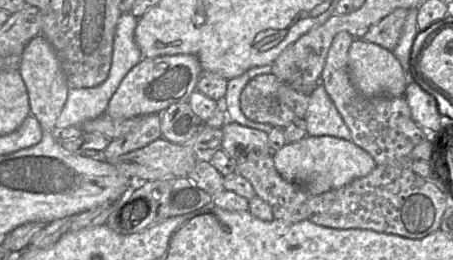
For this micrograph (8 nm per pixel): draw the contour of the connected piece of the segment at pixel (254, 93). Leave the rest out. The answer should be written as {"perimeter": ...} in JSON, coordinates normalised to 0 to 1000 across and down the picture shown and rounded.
{"perimeter":[[[603,285],[565,292],[536,338],[530,415],[552,462],[629,492],[653,454],[671,458],[682,404],[682,369],[658,354]]]}

